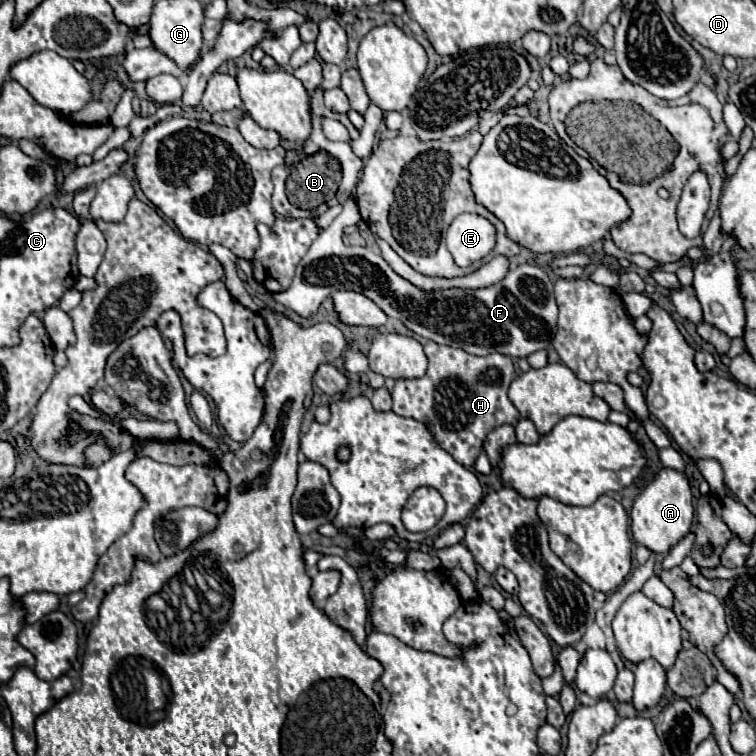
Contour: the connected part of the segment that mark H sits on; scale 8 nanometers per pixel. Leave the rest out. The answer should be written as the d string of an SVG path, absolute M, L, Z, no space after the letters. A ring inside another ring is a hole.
M429 341L425 345L429 367L421 379L399 379L391 393L393 411L401 417L413 417L425 423L435 441L463 467L473 467L481 453L483 441L491 429L499 425L515 425L519 411L507 397L507 389L515 379L513 361L501 353L487 357L469 355L463 349L437 345Z

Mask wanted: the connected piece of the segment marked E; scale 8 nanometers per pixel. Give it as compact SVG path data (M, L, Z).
M461 213L451 221L445 243L453 261L459 267L469 267L493 251L495 227L481 215Z

